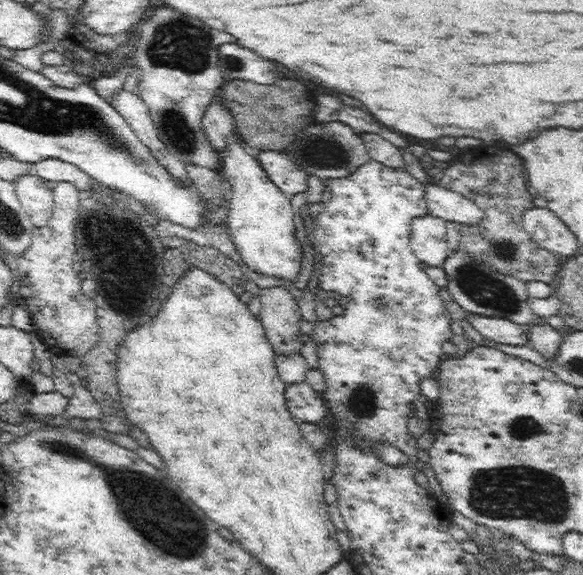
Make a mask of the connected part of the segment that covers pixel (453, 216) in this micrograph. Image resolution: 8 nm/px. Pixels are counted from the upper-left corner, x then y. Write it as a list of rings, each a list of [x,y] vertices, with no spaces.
[[[437,183],[427,184],[426,200],[432,216],[461,226],[481,224],[485,219],[485,212],[472,199]]]

